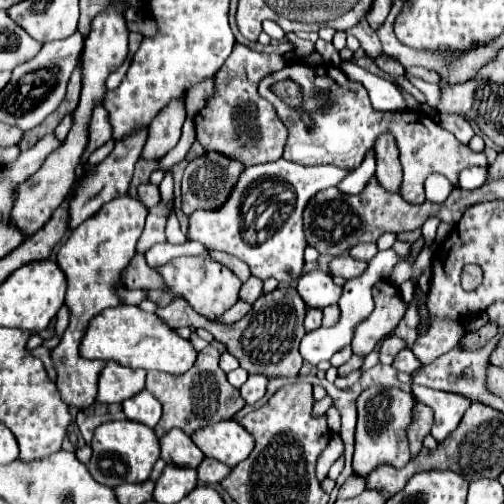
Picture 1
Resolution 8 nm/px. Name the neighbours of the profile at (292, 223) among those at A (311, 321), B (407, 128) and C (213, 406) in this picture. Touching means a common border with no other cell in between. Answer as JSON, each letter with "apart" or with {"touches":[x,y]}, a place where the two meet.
{"A":"apart","B":{"touches":[316,165]},"C":"apart"}

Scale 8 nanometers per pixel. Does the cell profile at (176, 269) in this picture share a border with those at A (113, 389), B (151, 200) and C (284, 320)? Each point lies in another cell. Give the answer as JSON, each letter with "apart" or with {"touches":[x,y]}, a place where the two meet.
{"A":"apart","B":"apart","C":{"touches":[189,307]}}

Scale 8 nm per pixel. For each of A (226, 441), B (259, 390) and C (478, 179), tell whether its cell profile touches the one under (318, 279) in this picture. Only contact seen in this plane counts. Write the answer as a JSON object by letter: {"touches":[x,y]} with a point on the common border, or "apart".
{"A":"apart","B":"apart","C":"apart"}

